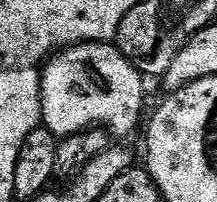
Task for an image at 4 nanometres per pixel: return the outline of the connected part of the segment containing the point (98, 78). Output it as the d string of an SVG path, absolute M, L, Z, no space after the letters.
M86 41L67 46L59 50L44 69L41 82L43 124L60 139L93 127L103 127L117 138L128 137L140 125L144 81L145 74L136 68L123 48L115 44Z

